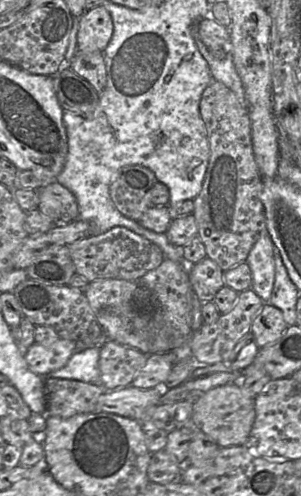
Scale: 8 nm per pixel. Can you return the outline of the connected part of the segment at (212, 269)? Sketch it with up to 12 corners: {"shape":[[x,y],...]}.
{"shape":[[208,257],[191,265],[191,286],[202,303],[224,286],[221,268]]}

